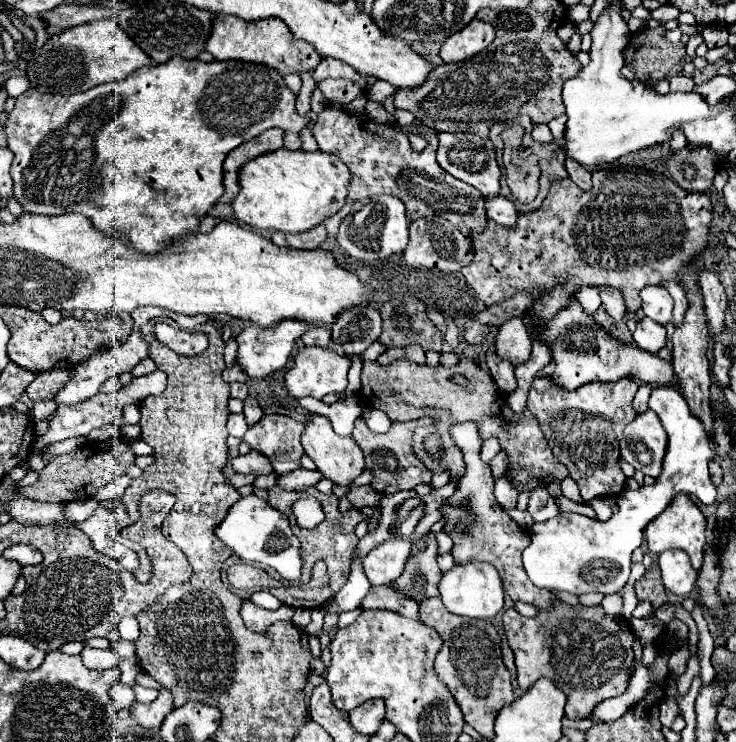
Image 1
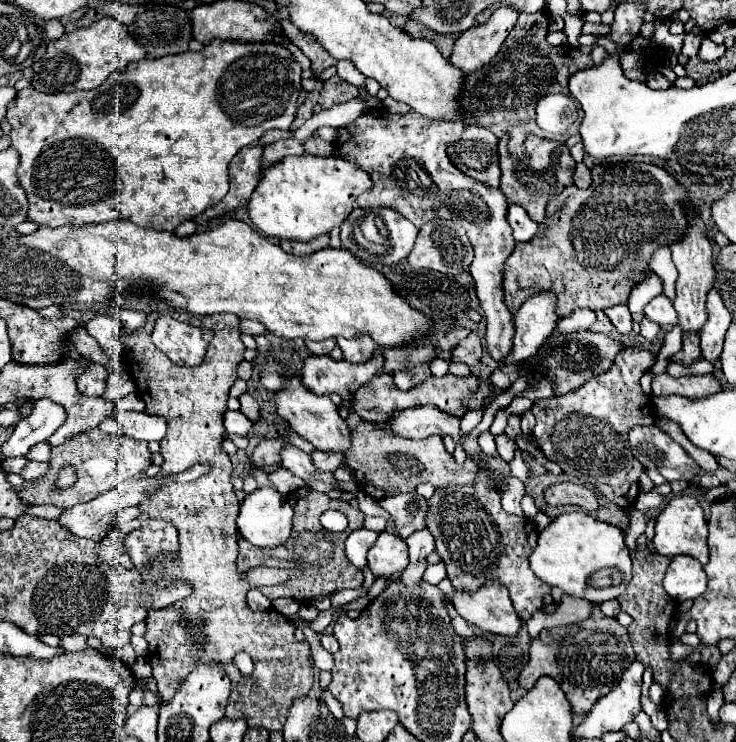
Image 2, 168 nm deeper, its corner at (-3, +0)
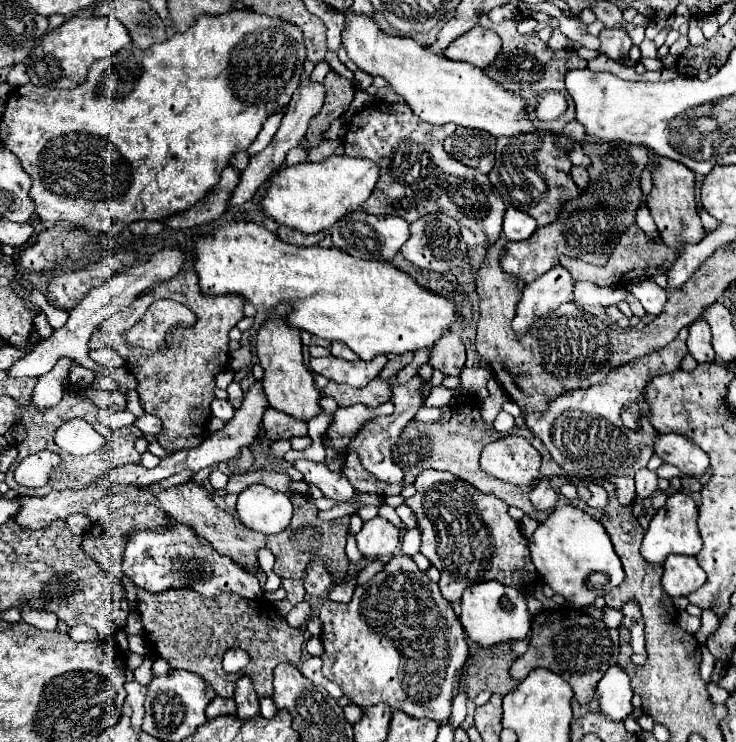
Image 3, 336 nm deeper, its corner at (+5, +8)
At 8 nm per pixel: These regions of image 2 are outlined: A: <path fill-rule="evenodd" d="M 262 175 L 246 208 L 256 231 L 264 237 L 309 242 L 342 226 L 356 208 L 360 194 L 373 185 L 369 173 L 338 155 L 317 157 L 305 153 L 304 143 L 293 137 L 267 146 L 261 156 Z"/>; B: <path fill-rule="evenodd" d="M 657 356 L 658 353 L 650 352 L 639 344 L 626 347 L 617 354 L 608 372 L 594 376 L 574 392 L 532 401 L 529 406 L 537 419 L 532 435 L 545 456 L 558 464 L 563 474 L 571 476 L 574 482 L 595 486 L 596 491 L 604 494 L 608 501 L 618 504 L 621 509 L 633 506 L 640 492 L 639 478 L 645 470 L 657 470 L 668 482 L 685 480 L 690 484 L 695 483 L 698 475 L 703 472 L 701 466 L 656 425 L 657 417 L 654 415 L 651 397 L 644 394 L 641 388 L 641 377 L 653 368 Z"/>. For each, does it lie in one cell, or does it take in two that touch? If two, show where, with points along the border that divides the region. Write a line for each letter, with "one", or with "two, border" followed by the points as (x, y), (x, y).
A: two, border (306, 153), (288, 155), (281, 161), (267, 166), (263, 170)
B: two, border (655, 425), (636, 425), (628, 433), (630, 450), (646, 469)

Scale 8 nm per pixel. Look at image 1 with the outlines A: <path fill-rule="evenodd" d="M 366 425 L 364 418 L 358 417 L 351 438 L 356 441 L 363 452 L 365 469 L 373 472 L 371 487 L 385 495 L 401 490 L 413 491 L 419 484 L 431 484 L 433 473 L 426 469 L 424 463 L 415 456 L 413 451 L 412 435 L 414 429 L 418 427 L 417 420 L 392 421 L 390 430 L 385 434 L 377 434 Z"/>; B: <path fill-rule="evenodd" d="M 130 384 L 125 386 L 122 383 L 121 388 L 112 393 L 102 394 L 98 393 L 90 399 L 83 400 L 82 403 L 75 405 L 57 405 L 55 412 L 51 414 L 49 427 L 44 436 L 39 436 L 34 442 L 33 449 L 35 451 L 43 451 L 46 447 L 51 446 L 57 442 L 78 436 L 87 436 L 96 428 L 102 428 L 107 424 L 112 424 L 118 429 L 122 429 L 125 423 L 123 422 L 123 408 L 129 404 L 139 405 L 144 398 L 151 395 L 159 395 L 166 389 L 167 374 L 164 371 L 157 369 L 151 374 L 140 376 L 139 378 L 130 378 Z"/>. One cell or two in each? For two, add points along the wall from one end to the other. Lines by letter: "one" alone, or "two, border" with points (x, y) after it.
A: one
B: one

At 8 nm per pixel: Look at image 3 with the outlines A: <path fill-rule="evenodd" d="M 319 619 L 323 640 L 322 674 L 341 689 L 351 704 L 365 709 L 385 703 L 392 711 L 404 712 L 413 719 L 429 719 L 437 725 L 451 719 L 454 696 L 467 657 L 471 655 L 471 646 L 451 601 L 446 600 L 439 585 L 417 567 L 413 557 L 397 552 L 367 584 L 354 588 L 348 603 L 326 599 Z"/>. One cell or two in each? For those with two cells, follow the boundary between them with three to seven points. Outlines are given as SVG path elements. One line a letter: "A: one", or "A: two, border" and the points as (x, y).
A: one

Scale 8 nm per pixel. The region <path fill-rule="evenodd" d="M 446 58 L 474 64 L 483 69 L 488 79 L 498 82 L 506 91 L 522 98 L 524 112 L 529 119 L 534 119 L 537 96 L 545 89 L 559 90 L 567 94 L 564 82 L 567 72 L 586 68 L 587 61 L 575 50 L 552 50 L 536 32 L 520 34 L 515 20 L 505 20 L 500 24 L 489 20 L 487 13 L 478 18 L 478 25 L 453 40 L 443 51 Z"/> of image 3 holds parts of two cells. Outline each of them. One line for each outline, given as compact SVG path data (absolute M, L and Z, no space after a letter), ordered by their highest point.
M487 13L478 18L478 25L493 30L502 40L500 53L493 60L492 64L483 69L488 79L498 82L506 91L522 98L525 102L524 112L529 119L534 119L534 109L537 96L545 89L559 90L567 94L564 82L567 72L573 69L586 68L587 61L575 50L559 49L552 50L536 32L520 34L516 29L515 20L505 20L500 24L489 20Z
M476 25L453 40L442 54L449 60L468 62L484 69L498 56L501 45L501 38L493 30Z

